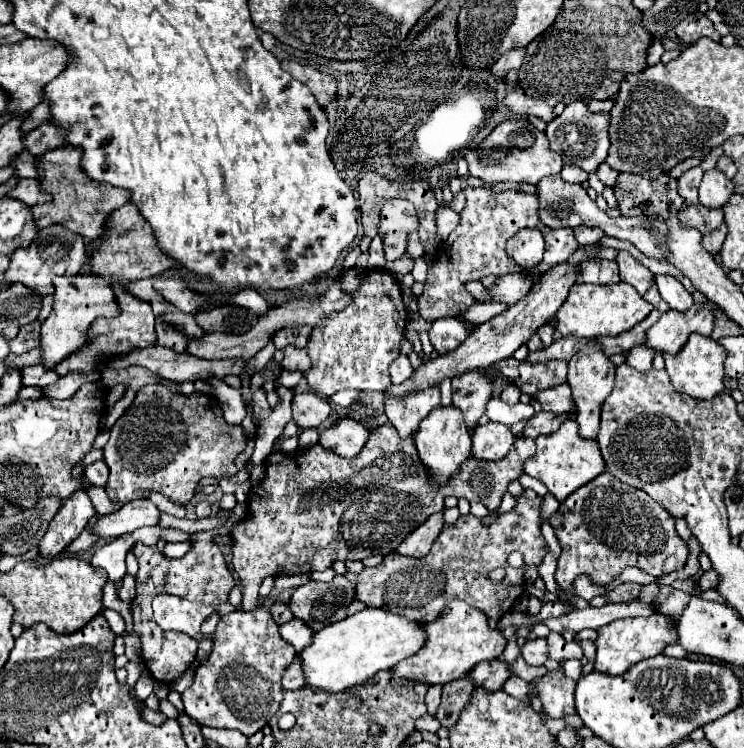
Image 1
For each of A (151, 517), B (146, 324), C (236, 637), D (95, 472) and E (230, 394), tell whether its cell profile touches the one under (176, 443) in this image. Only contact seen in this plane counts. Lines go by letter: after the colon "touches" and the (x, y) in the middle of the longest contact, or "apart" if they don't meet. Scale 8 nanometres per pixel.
A: touches (132, 500)
B: apart
C: apart
D: touches (108, 471)
E: touches (233, 422)

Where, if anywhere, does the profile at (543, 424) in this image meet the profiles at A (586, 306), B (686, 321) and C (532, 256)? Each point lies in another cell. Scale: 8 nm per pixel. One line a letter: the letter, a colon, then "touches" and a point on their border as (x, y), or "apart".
A: apart
B: apart
C: apart

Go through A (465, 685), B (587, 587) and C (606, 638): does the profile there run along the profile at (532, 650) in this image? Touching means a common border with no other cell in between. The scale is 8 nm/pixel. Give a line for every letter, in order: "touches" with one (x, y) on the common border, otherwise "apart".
A: apart
B: apart
C: apart

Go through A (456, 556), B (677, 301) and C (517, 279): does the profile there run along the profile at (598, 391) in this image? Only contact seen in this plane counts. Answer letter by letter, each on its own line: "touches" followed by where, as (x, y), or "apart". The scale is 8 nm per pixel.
A: apart
B: apart
C: apart

